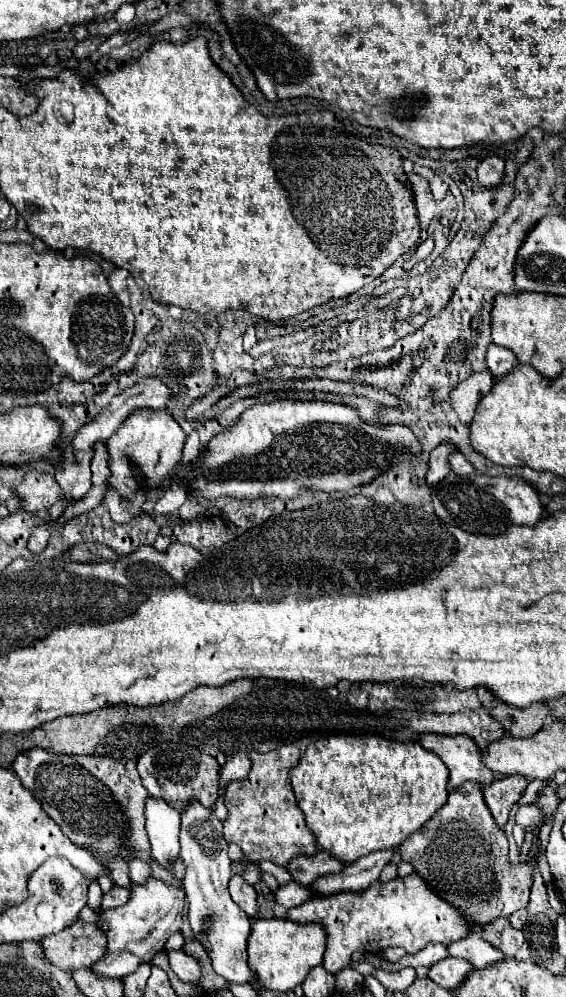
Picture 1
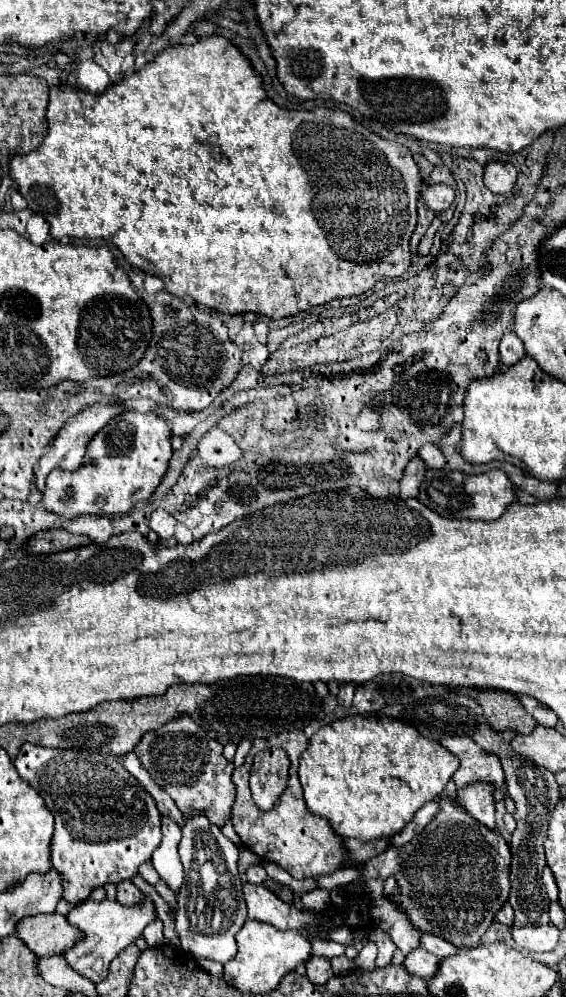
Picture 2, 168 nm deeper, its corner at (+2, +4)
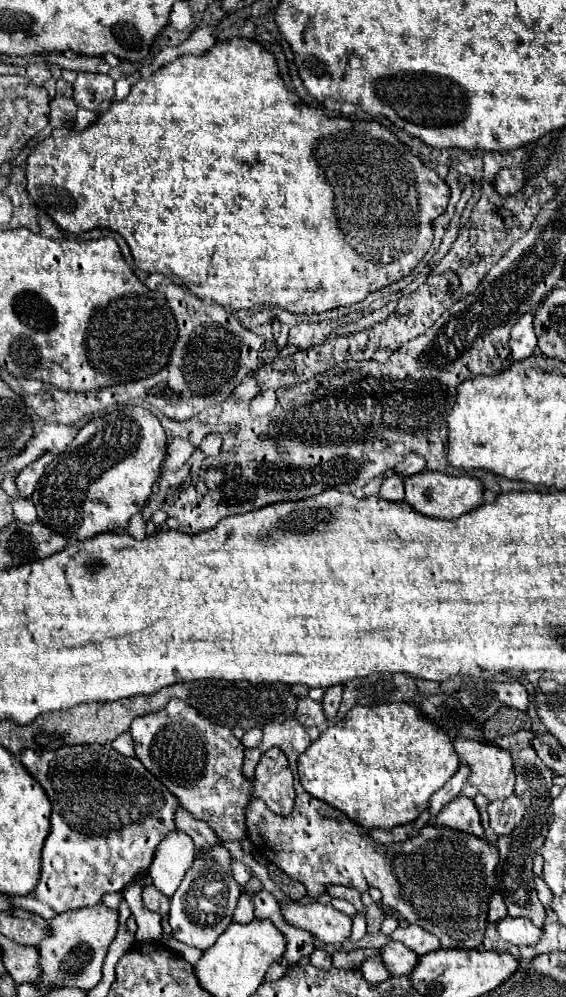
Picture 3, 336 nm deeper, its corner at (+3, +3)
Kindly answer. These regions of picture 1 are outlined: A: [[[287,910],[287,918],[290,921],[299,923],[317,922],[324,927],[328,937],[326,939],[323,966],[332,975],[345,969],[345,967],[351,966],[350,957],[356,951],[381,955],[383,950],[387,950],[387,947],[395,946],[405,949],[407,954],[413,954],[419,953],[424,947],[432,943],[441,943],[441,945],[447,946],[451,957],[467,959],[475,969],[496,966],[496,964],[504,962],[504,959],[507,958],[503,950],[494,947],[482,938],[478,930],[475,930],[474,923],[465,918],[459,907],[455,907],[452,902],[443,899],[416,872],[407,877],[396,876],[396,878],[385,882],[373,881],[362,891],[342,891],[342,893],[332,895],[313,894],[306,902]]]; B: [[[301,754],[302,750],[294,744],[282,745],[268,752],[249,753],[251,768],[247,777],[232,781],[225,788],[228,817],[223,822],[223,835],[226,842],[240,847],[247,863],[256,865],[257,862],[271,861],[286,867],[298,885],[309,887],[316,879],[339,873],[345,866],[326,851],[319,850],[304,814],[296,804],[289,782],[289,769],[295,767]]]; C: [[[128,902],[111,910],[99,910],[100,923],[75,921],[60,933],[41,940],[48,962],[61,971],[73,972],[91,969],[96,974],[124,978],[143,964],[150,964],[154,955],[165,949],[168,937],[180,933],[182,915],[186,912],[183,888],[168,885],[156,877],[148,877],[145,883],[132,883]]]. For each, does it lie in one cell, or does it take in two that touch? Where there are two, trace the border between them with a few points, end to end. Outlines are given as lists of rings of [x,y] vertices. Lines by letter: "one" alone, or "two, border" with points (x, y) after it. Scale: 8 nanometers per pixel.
A: two, border (474, 930), (466, 937), (456, 940), (447, 946)
B: two, border (319, 850), (309, 855), (297, 854), (285, 866)
C: two, border (98, 924), (104, 932), (107, 945), (103, 957), (90, 968)

